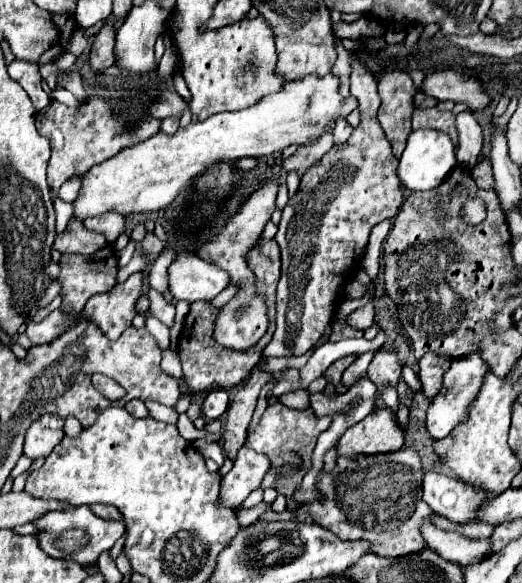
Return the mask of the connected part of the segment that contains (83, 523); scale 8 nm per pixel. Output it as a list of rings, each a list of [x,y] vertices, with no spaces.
[[[78,506],[78,508],[66,508],[60,512],[48,512],[32,522],[38,530],[36,540],[40,542],[40,548],[52,556],[52,558],[68,558],[78,564],[94,564],[100,556],[100,552],[110,550],[114,542],[124,534],[126,526],[122,520],[102,520],[92,514],[88,506]]]

